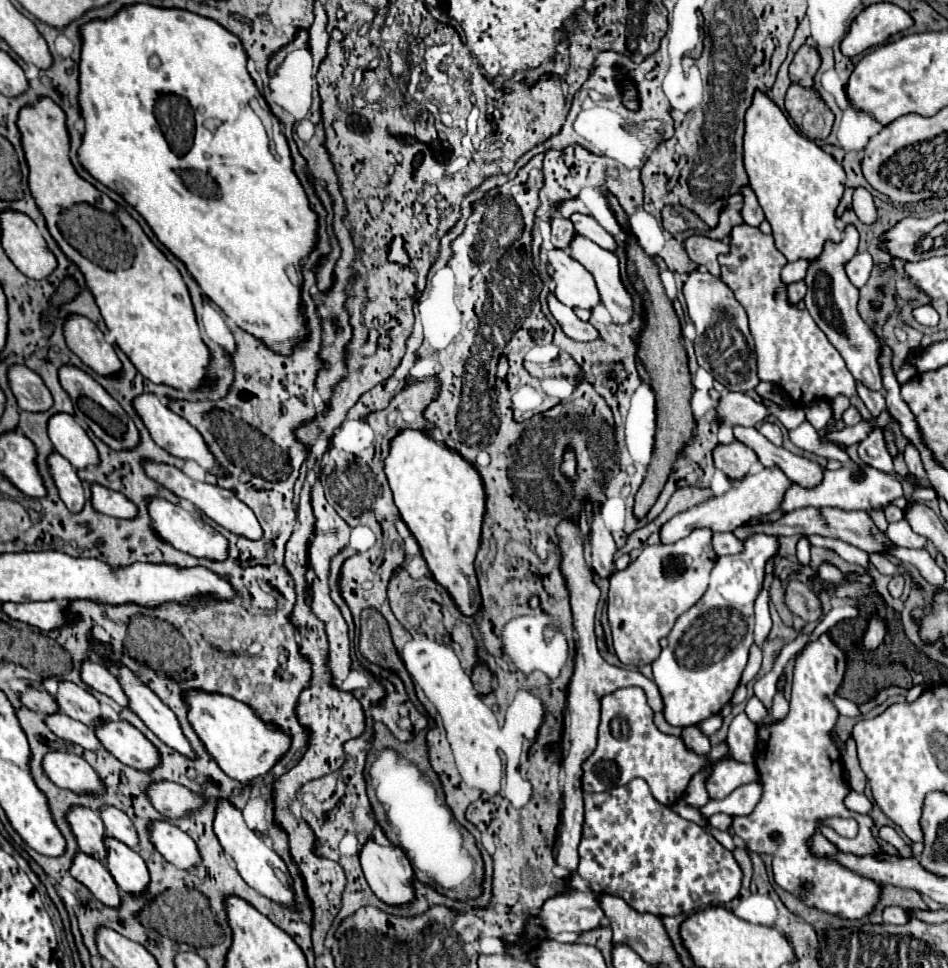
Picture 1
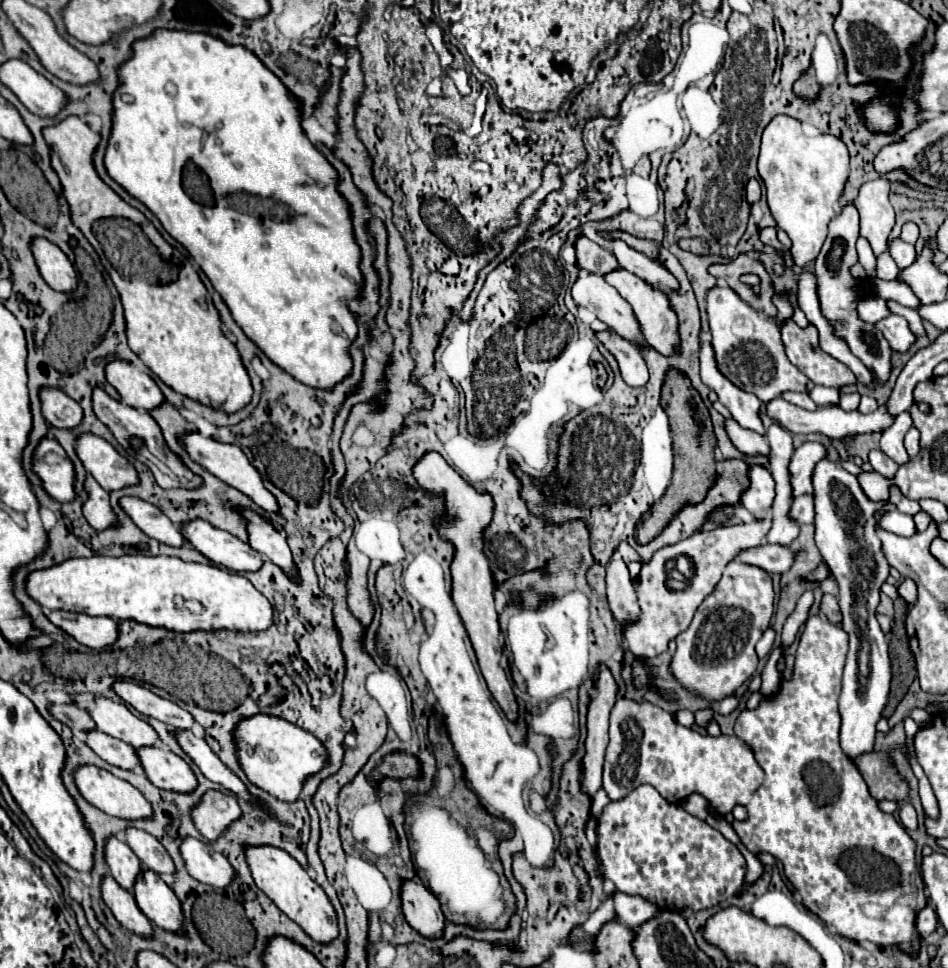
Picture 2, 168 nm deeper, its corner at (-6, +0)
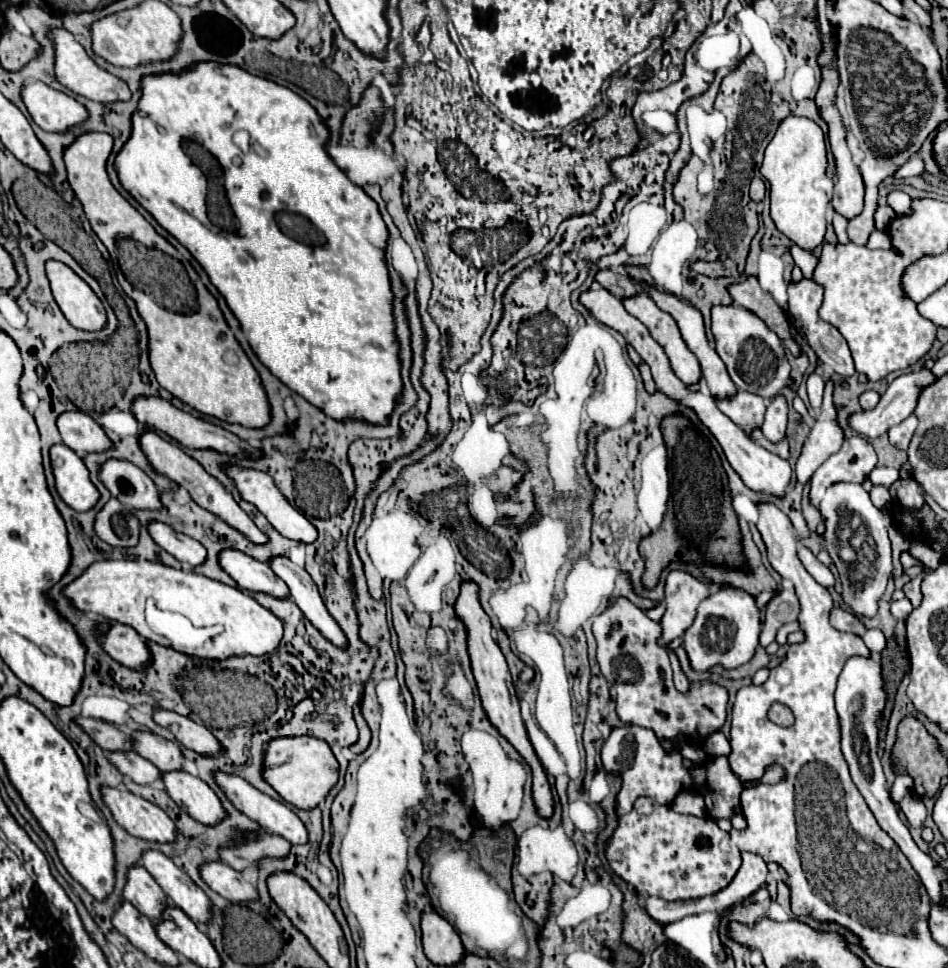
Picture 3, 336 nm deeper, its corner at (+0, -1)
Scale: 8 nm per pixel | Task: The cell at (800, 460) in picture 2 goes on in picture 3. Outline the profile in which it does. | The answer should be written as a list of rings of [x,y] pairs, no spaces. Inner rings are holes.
[[[826,385],[828,393],[824,393],[824,401],[820,407],[820,413],[816,417],[816,423],[810,431],[810,437],[804,443],[802,455],[795,466],[798,483],[805,485],[808,479],[814,475],[814,471],[830,457],[834,455],[844,441],[844,429],[838,423],[838,413],[832,401],[832,385]]]

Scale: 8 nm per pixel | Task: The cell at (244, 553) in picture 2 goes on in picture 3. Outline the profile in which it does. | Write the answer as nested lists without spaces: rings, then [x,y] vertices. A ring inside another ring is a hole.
[[[226,549],[220,553],[222,569],[238,583],[240,589],[266,593],[278,599],[288,599],[290,591],[288,585],[270,569],[268,563],[256,561],[246,553],[236,549]]]

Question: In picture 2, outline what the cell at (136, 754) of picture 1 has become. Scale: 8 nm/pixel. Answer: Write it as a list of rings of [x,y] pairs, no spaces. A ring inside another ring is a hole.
[[[136,748],[136,756],[154,786],[174,792],[190,792],[196,788],[194,772],[174,752],[164,748]]]

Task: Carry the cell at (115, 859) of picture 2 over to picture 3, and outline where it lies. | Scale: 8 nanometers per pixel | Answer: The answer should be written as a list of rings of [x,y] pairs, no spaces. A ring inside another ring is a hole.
[[[142,865],[130,869],[128,883],[124,887],[124,897],[154,923],[162,921],[162,913],[170,907],[166,893]]]

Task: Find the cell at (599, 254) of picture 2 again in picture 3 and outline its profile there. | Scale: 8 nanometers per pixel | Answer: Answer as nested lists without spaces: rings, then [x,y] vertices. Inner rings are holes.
[[[600,271],[596,275],[596,281],[606,289],[610,291],[612,295],[616,295],[618,299],[626,299],[626,297],[634,297],[638,291],[636,291],[636,285],[624,277],[620,271]]]

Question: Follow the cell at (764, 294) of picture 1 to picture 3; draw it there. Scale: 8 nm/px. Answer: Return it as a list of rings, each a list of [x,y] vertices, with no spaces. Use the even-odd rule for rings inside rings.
[[[810,375],[808,377],[808,397],[814,409],[822,405],[822,395],[824,395],[824,379],[820,375]]]

